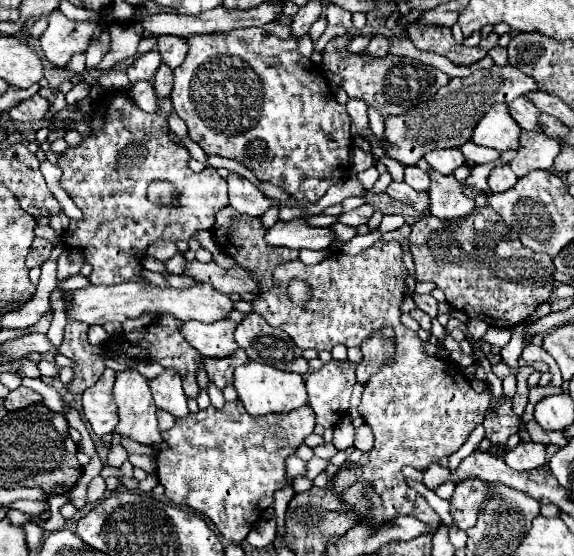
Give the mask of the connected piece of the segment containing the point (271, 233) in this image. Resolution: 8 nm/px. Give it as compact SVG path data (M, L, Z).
M294 218L290 222L276 222L272 228L266 230L264 240L272 246L286 246L294 250L310 248L310 250L324 250L332 244L336 236L330 228L310 228L304 224L302 218Z

